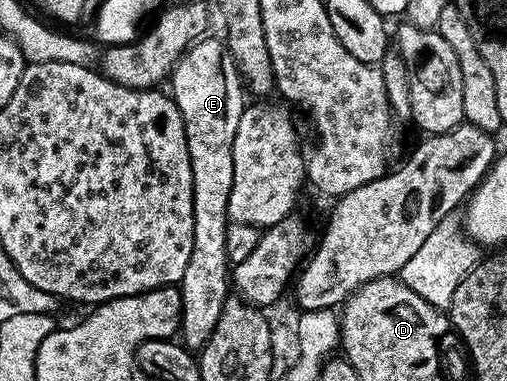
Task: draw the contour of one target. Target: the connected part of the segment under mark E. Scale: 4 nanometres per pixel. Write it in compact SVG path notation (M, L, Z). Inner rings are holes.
M212 35L190 46L172 69L170 96L175 101L184 120L186 147L190 151L190 171L194 183L194 247L190 250L190 263L186 263L186 275L182 275L180 290L180 323L183 344L189 350L199 351L210 339L218 315L230 296L230 262L228 260L228 203L230 187L234 184L234 135L238 132L238 119L246 104L246 90L236 70L234 59L228 54L223 40L215 41Z

